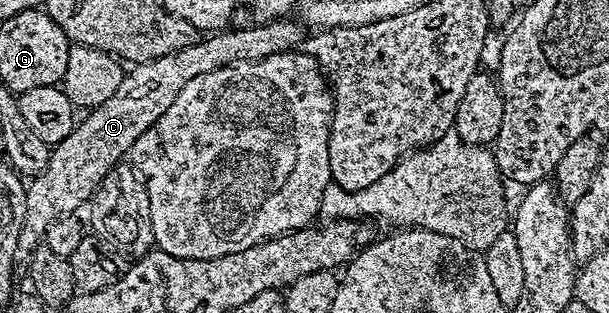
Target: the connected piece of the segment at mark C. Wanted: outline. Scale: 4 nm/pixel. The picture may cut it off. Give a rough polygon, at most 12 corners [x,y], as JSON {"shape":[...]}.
{"shape":[[293,18],[134,65],[27,186],[22,243],[86,205],[190,80],[290,53]]}

